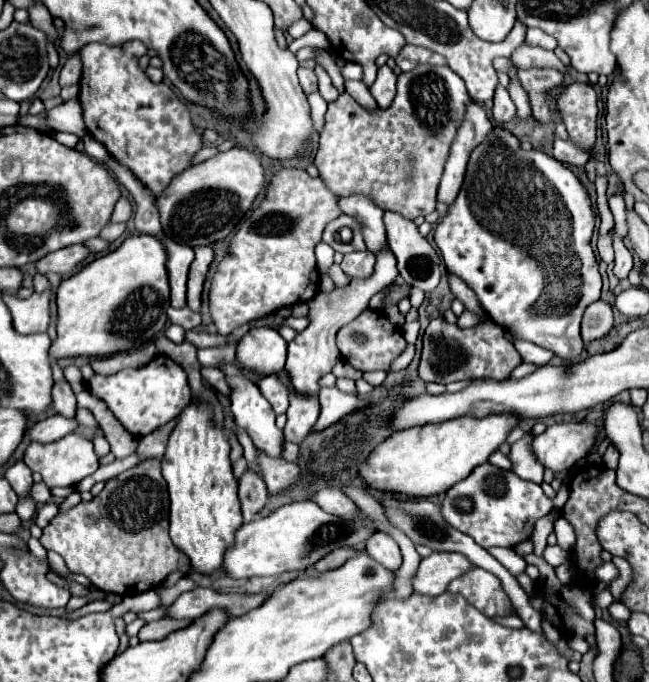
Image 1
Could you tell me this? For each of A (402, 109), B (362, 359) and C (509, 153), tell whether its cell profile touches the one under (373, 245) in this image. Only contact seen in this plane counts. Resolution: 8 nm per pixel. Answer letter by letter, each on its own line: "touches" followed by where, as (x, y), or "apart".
A: touches (365, 196)
B: apart
C: apart

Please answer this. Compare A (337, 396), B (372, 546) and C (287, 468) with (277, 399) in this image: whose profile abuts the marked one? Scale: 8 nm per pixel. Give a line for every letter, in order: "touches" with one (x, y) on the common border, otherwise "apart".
A: apart
B: apart
C: apart

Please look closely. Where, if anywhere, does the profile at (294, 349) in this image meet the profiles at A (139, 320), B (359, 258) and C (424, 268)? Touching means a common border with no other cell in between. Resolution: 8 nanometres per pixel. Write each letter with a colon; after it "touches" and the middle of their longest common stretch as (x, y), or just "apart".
A: apart
B: touches (371, 271)
C: touches (395, 257)

